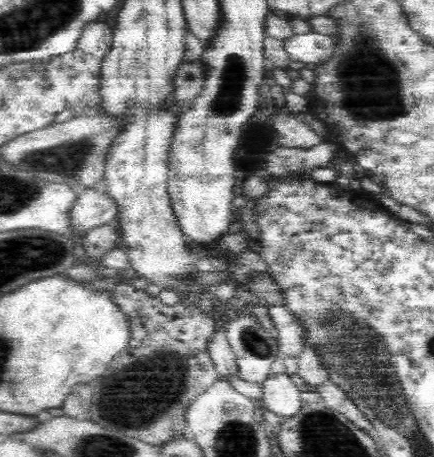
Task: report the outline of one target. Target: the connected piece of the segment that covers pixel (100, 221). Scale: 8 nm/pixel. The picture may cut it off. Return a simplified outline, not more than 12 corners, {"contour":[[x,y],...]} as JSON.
{"contour":[[80,191],[69,212],[73,233],[114,224],[109,194]]}

